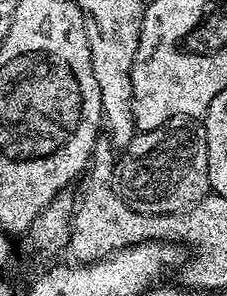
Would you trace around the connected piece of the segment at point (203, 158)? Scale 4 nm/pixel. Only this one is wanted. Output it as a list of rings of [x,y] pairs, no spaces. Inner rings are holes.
[[[174,117],[153,131],[136,132],[113,165],[113,185],[128,209],[137,213],[181,213],[208,196],[207,133],[198,120]]]

